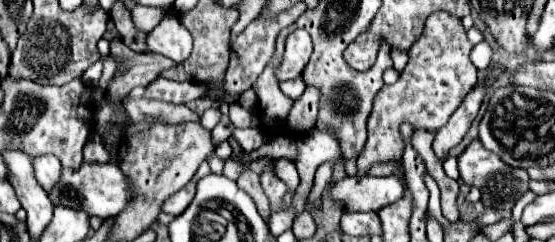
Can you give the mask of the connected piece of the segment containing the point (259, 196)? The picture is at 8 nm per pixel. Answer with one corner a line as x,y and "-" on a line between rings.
245,168
245,172
237,180
237,186
243,188
255,200
257,210
261,212
261,218
267,222
271,218
271,210
269,210
269,200
267,200
265,192
263,192
263,188
259,184
259,176
255,172
251,172
249,168

